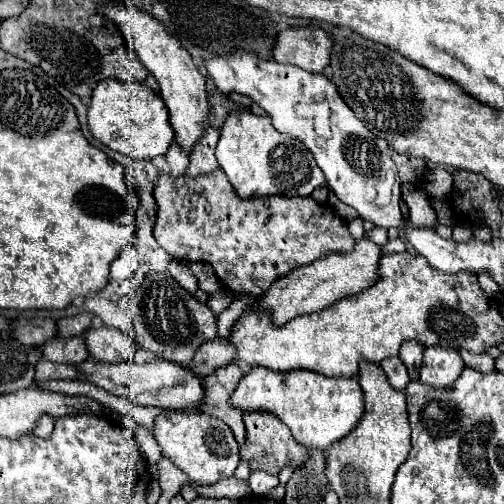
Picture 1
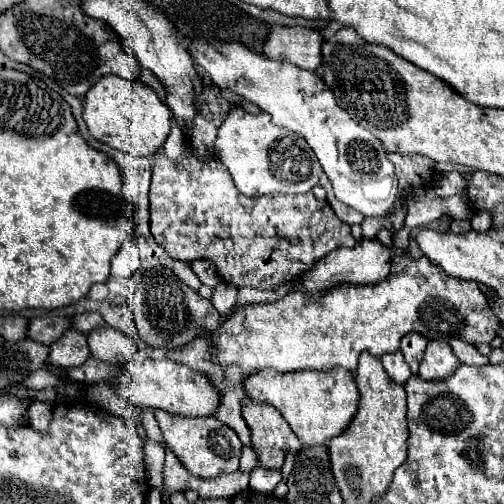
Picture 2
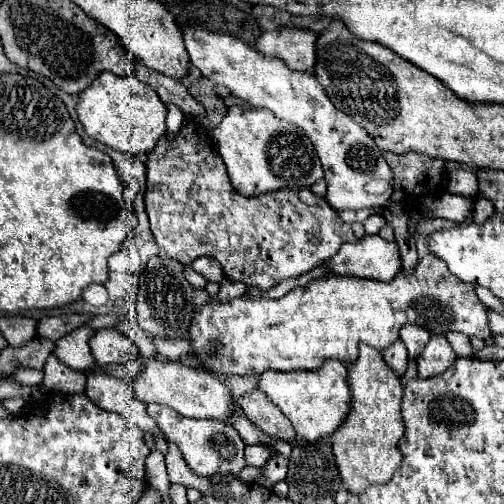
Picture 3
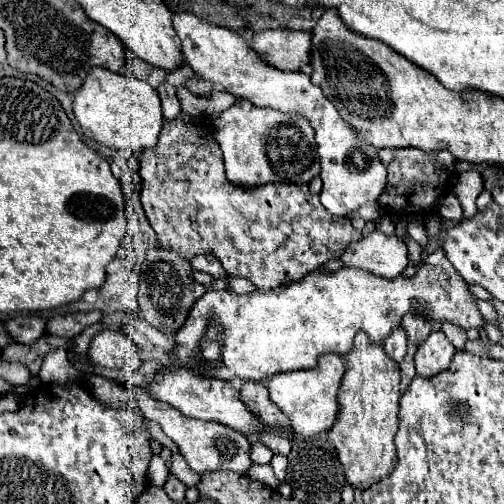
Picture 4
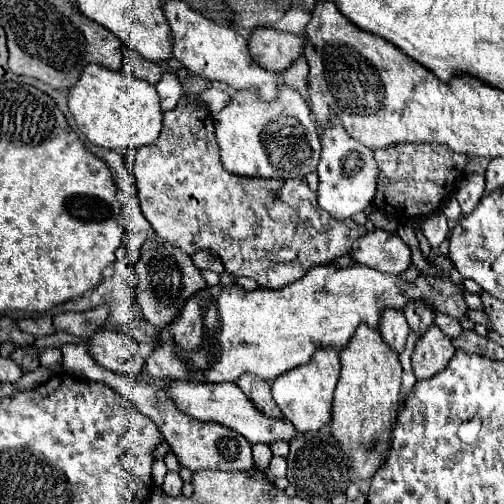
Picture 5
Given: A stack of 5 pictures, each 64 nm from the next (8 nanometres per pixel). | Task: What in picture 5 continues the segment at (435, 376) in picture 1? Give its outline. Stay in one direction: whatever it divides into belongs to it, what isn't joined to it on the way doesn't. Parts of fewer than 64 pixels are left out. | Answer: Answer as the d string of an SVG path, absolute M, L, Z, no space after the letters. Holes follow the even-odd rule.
M432 326L426 334L422 334L416 342L416 350L412 354L412 368L418 380L432 378L440 370L444 370L454 356L456 348L438 326Z

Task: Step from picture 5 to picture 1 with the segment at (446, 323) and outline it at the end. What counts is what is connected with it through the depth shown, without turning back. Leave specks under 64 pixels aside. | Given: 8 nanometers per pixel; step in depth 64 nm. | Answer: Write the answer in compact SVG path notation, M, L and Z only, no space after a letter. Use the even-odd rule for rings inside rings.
M460 352L464 364L468 368L474 368L478 372L496 372L496 366L494 366L494 358L490 354L470 354L470 352Z

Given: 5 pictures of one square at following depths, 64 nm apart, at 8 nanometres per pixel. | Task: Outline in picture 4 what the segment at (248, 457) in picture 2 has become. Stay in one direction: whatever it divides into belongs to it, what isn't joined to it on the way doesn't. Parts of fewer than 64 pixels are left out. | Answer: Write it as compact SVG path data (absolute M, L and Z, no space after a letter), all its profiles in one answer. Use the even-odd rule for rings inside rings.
M254 444L250 450L252 464L268 464L272 456L274 456L274 452L270 448L266 448L264 444Z

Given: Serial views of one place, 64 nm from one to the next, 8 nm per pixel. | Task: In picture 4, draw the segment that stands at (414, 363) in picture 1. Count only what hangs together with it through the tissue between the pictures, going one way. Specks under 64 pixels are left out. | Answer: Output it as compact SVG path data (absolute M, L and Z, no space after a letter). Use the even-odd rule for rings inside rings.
M406 316L402 330L406 332L408 342L416 346L416 344L422 344L422 340L428 338L428 334L432 332L432 324L428 324L426 320L420 320L416 316Z

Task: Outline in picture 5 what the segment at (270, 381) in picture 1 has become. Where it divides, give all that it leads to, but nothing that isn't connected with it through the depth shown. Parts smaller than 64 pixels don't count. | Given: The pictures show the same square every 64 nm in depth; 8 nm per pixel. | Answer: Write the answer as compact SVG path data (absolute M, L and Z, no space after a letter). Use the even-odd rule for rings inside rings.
M320 348L316 356L302 368L280 374L272 382L272 398L282 410L284 418L294 424L298 432L318 432L330 424L332 416L332 394L340 376L340 358L332 348Z

